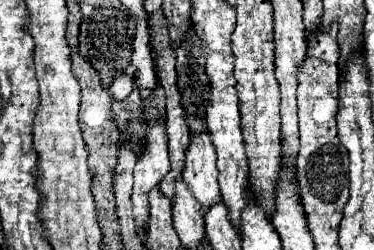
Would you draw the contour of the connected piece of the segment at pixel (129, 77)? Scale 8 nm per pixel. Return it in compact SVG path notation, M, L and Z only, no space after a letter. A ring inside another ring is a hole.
M116 70L114 78L112 78L110 86L108 86L110 96L116 102L124 102L130 96L132 90L134 90L134 74L128 72L128 70Z

